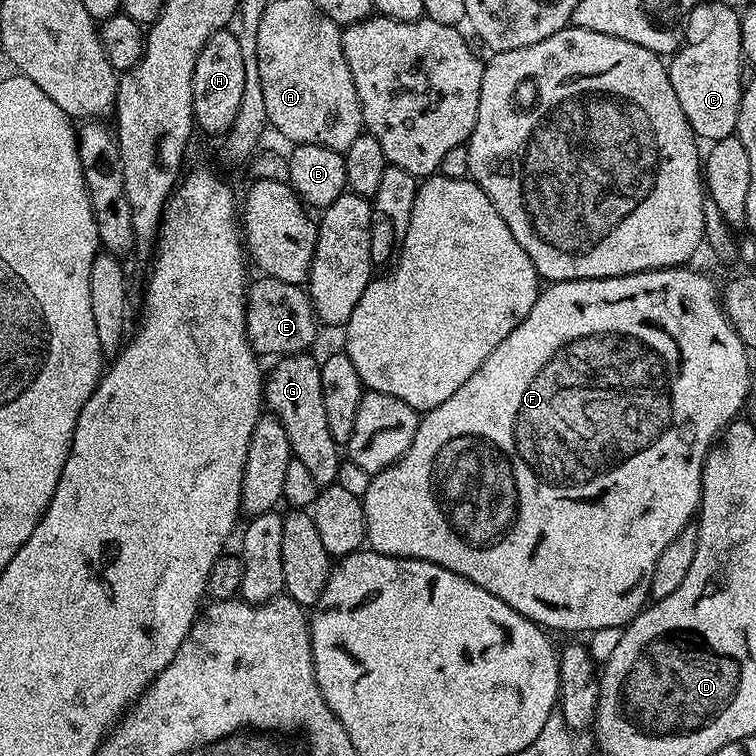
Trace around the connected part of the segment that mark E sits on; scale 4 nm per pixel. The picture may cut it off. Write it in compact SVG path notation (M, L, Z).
M261 275L259 279L253 279L248 286L248 340L252 349L261 358L280 358L295 356L298 352L308 352L316 340L316 324L318 325L316 311L312 308L312 297L301 285L282 282L273 276Z

